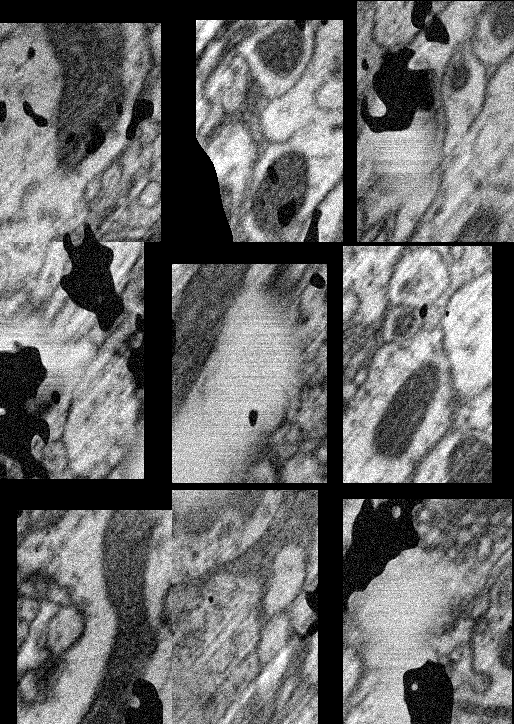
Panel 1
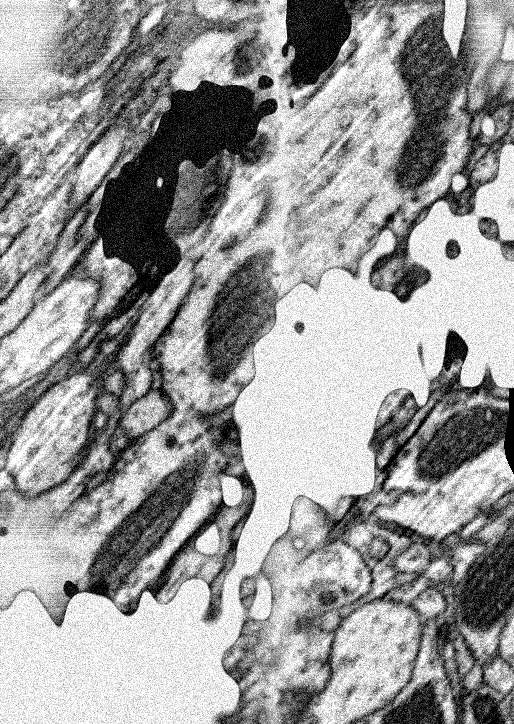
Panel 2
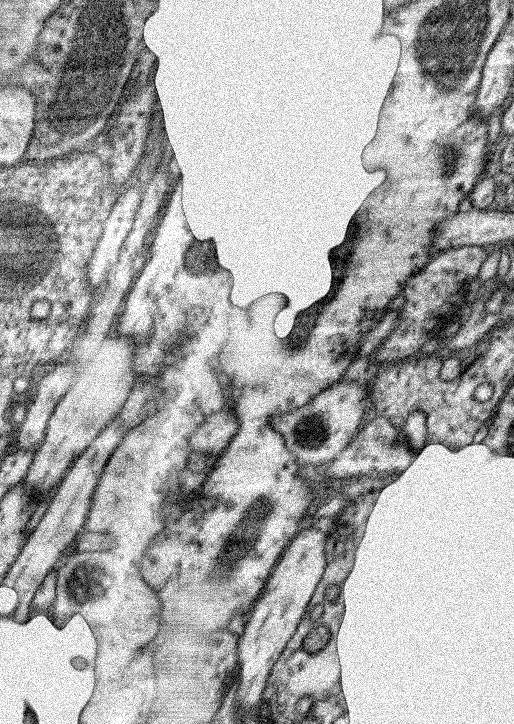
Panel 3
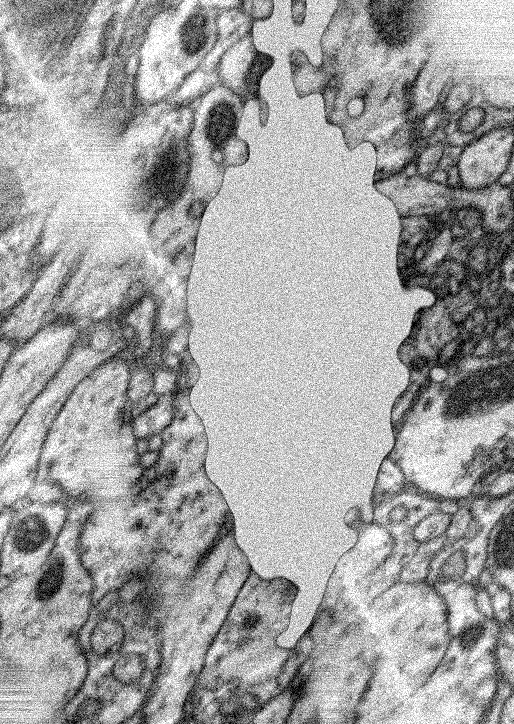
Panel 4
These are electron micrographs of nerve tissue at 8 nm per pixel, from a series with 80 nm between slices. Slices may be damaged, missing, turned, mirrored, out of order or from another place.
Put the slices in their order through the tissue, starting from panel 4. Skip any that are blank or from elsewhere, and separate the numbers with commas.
4, 3, 2, 1

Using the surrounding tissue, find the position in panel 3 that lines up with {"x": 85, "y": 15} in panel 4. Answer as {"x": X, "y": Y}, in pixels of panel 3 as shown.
{"x": 128, "y": 82}

